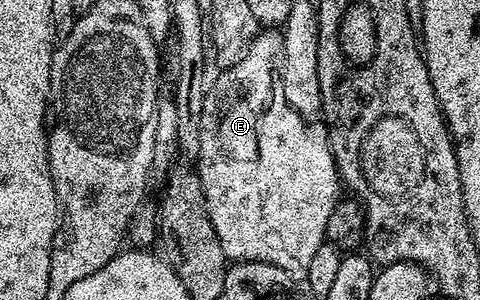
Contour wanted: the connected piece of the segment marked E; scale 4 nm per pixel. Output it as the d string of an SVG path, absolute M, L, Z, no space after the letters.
M260 30L243 58L223 69L213 84L211 81L204 94L204 105L200 107L198 171L210 222L214 222L214 234L218 234L218 242L222 242L229 261L266 262L296 278L308 269L318 246L326 243L326 222L330 210L334 210L337 200L341 199L342 181L336 171L327 127L299 116L286 102L280 81L283 61L283 35L276 30Z

